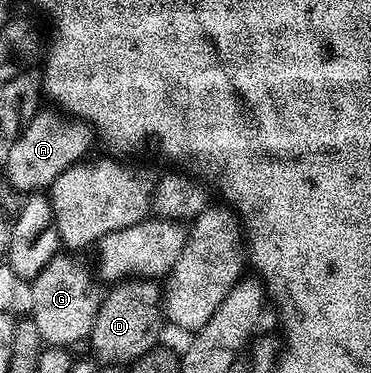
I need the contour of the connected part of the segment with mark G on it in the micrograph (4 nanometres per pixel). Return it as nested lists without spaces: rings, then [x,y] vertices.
[[[60,253],[52,257],[49,265],[37,273],[37,277],[30,280],[33,295],[33,305],[29,317],[37,325],[42,342],[48,347],[74,348],[74,343],[79,343],[90,336],[93,321],[97,317],[97,309],[101,298],[101,291],[95,288],[95,283],[83,272],[83,267],[74,259],[74,254]]]

